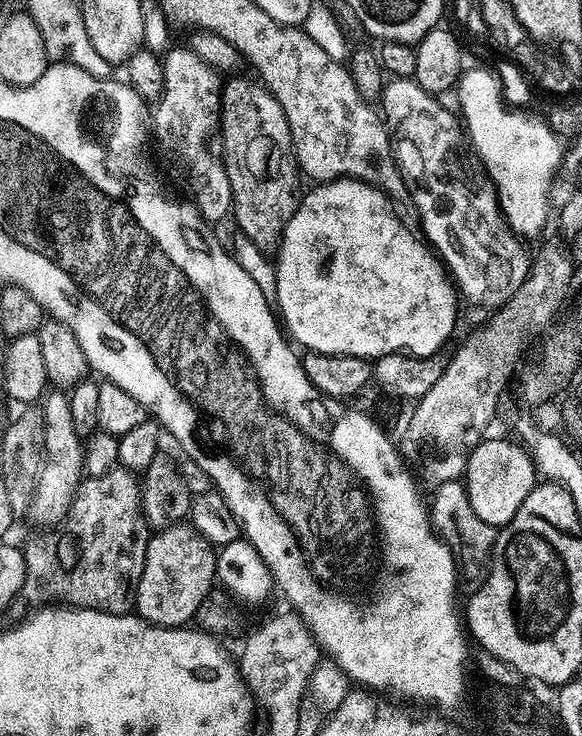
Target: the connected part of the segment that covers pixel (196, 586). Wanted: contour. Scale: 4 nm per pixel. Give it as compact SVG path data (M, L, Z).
M187 523L157 531L148 542L146 562L136 591L135 615L158 628L191 625L217 579L217 553L217 549Z

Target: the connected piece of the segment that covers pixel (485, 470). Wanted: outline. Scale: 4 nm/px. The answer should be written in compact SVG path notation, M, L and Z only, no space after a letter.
M485 438L480 441L479 446L470 454L468 459L468 470L466 473L466 487L470 504L474 506L474 512L478 514L478 518L482 518L484 522L493 526L503 526L508 524L514 518L514 514L518 514L518 510L526 498L536 487L538 483L538 473L532 465L532 457L528 455L523 446L508 440L491 440Z

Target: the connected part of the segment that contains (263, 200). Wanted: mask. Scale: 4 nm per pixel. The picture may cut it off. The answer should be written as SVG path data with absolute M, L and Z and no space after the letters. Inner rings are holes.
M236 76L233 80L225 79L220 93L220 123L218 137L224 143L222 163L230 178L232 191L231 215L236 216L236 224L241 235L250 238L256 246L269 254L275 253L280 246L286 222L294 218L294 210L298 210L302 199L302 173L296 162L296 151L292 149L290 126L286 122L286 114L270 94L270 90L255 79L247 80L244 76Z

